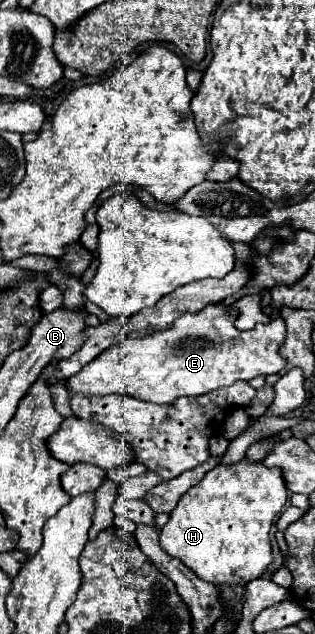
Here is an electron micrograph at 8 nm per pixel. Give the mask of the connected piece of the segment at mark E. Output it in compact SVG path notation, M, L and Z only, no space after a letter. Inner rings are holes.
M214 304L198 312L198 324L192 324L190 314L180 316L176 324L168 330L154 332L150 336L128 336L128 340L116 348L110 348L108 352L100 354L92 364L84 366L76 376L68 378L66 386L70 396L74 394L88 394L88 396L106 396L106 394L120 394L120 396L132 396L138 400L154 402L154 404L170 404L180 396L202 396L212 390L232 386L236 380L252 380L256 376L268 376L278 374L284 370L284 358L278 354L280 346L286 338L286 328L281 314L272 309L268 324L256 324L254 330L238 330L234 328L236 312L226 310L224 304Z

